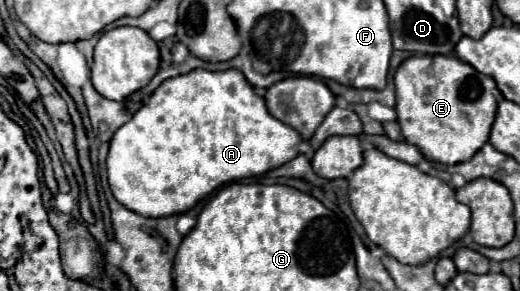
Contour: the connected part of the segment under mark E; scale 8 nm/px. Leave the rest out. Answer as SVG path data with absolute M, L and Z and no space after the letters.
M417 54L401 62L395 72L395 112L401 132L409 144L439 164L471 160L487 142L497 104L503 98L493 78L477 72L455 56Z

